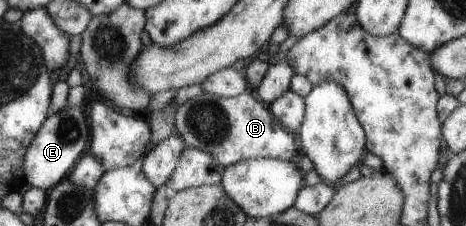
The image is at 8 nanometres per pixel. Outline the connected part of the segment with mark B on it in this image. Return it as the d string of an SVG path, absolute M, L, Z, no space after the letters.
M251 89L231 98L223 98L209 94L199 93L193 99L187 99L175 113L175 124L177 132L184 138L187 146L201 148L213 155L218 164L229 167L240 160L252 158L278 158L286 161L294 161L300 154L297 134L277 122L262 101L259 101Z

